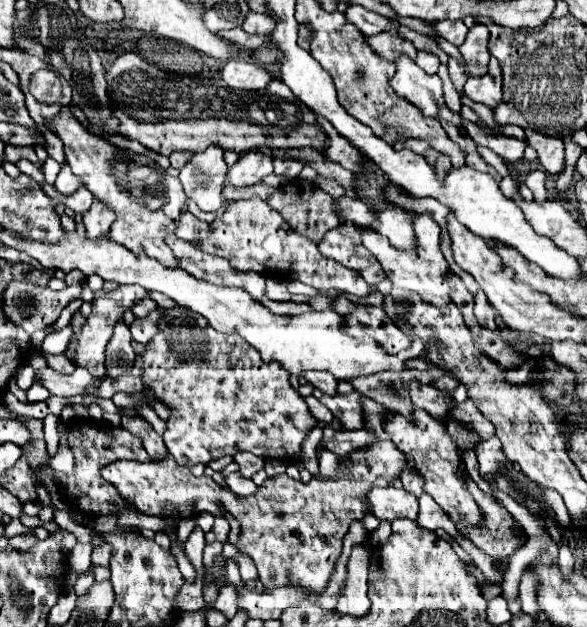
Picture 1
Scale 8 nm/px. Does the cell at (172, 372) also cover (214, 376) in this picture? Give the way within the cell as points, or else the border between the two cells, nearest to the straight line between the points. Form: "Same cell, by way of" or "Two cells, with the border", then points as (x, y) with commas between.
Same cell, by way of (194, 369)

